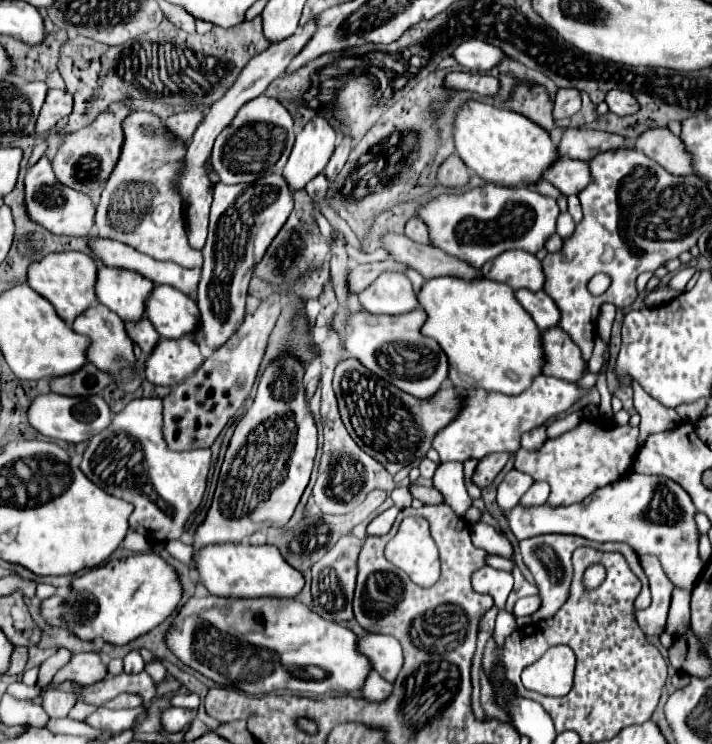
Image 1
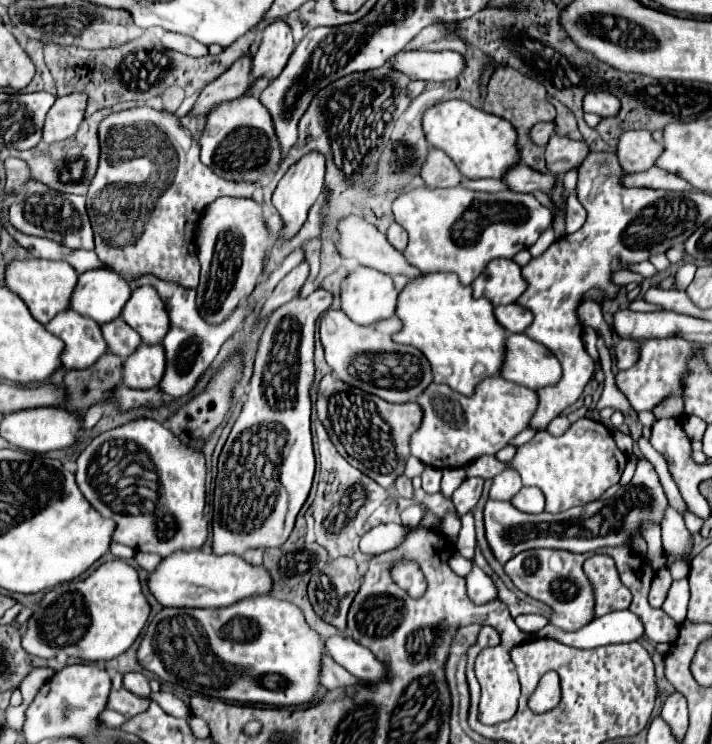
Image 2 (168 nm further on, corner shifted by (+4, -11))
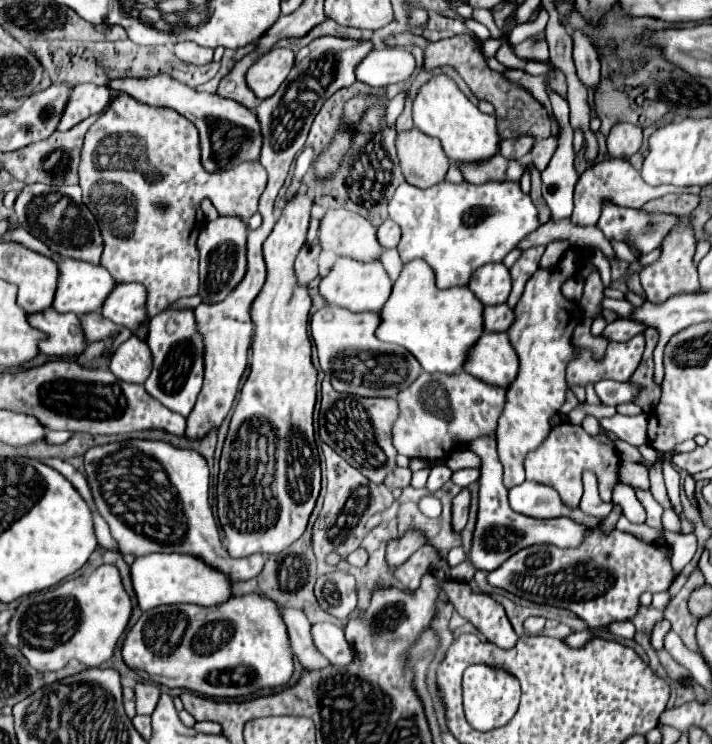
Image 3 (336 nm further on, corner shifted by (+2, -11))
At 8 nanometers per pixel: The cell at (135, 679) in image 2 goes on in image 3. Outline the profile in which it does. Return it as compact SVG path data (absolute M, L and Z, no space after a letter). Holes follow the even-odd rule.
M137 684L137 688L135 688L137 714L151 716L153 710L155 710L155 706L157 706L159 696L161 696L159 686L155 686L155 684Z

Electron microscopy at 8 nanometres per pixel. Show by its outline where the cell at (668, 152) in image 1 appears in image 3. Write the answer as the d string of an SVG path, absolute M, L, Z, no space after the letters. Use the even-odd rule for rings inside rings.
M615 124L607 136L607 150L611 158L633 156L643 142L643 130L633 124Z

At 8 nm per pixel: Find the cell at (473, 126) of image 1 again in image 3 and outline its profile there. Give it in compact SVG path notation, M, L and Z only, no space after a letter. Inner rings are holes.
M445 74L433 76L419 88L413 100L413 122L423 134L441 140L451 162L479 162L499 152L495 116L483 114L475 104L471 104L459 86Z

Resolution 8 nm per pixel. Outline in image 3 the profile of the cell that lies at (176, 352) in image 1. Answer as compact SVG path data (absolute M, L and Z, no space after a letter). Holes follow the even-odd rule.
M131 336L125 344L121 344L113 352L109 360L109 370L119 380L143 384L151 372L151 354L149 354L147 344Z

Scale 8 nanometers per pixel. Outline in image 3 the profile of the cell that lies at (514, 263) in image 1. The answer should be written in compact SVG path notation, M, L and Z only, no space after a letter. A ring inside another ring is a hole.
M485 264L473 272L467 288L485 304L503 304L511 292L511 276L505 264Z

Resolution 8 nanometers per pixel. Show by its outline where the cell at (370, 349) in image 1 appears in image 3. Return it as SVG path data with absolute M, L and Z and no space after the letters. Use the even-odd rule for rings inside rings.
M325 306L311 316L311 336L317 346L319 366L341 394L395 398L421 372L419 362L409 350L377 340L375 330L381 324L377 312L349 312L339 306Z

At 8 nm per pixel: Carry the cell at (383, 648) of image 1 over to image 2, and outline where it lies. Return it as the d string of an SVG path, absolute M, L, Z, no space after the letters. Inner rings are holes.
M331 636L325 640L325 644L329 656L347 672L371 682L387 680L387 666L377 660L369 648L363 648L355 640L343 636Z

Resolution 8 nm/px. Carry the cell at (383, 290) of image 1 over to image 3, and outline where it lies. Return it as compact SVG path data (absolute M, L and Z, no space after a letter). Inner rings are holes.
M339 258L335 266L329 270L329 274L319 284L319 294L325 298L331 306L341 306L351 312L381 312L383 304L387 302L391 294L393 282L389 280L385 268L379 260L373 262L357 262L353 258Z

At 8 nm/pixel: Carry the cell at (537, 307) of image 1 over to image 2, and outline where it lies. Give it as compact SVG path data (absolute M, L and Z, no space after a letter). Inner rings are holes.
M519 304L495 308L495 318L511 334L523 334L531 326L531 312L527 312L527 308L519 308Z

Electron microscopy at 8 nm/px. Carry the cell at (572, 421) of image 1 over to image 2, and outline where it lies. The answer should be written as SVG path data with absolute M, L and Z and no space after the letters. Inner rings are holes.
M557 416L557 418L547 426L547 432L549 432L551 436L561 436L561 434L567 432L569 426L571 426L571 422L567 420L567 416Z

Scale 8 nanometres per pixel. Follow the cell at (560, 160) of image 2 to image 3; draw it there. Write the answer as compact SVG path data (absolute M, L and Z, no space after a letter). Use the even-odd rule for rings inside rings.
M553 136L545 138L545 140L535 140L535 144L531 148L531 162L533 162L533 166L537 170L543 170L549 164L555 148L557 148L557 138L553 138Z

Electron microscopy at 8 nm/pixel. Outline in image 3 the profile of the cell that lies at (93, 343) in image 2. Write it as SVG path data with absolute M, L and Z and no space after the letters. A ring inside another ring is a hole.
M55 308L37 312L37 316L27 314L27 320L33 328L43 330L47 336L39 342L39 352L55 358L75 358L83 352L83 332L81 322L75 314L61 314Z

